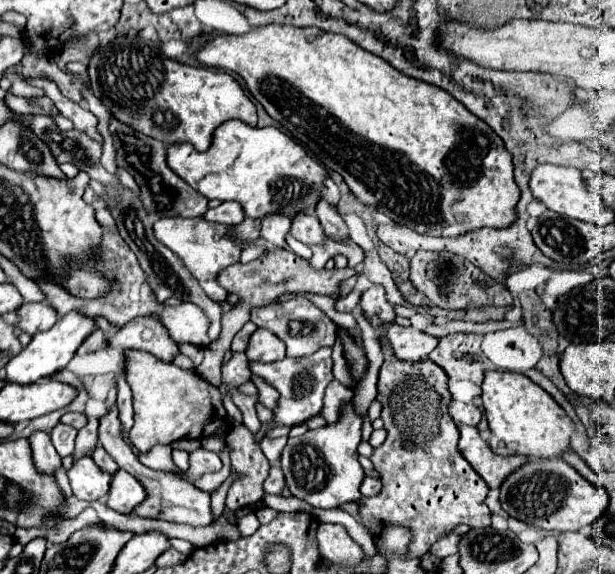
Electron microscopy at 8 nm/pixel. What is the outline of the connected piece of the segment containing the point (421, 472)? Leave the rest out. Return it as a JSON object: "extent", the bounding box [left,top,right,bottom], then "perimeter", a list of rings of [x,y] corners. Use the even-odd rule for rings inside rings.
{"extent":[357,358,491,558],"perimeter":[[[385,358],[377,386],[387,440],[373,450],[371,462],[381,476],[383,490],[373,498],[361,498],[357,502],[361,522],[373,536],[373,542],[377,542],[387,526],[405,526],[413,534],[407,556],[419,558],[429,552],[437,538],[449,534],[457,524],[471,528],[489,526],[491,512],[485,504],[489,488],[469,470],[465,458],[457,454],[459,434],[447,412],[451,392],[445,372],[429,360],[405,362]]]}

